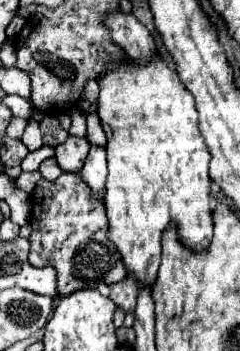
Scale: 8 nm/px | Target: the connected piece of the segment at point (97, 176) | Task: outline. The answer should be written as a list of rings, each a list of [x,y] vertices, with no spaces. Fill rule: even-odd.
[[[91,145],[89,155],[85,159],[85,165],[79,173],[83,181],[91,187],[95,197],[105,195],[105,177],[107,177],[107,159],[105,159],[105,147]]]

